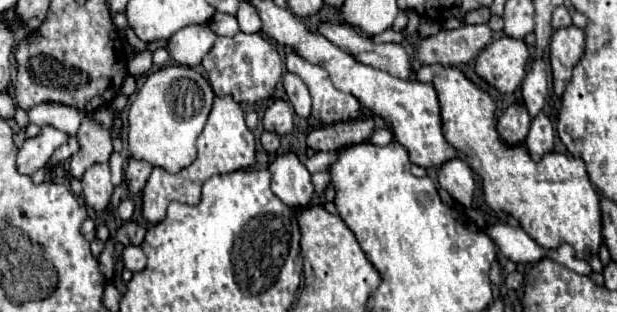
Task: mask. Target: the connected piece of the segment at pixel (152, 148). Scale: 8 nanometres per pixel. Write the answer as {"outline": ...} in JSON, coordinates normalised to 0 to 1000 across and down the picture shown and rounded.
{"outline":[[[274,205],[238,237],[209,346],[209,487],[216,506],[238,513],[245,532],[290,551],[303,538],[316,500],[316,449],[326,429],[342,359],[345,288],[335,250],[316,218]]]}

